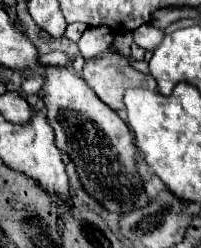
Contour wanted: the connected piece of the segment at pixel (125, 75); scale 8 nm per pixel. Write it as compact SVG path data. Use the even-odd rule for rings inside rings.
M102 52L92 60L86 60L82 78L96 92L96 96L112 110L122 110L124 90L144 88L156 90L156 80L150 74L142 74L128 64L128 58L112 52Z

